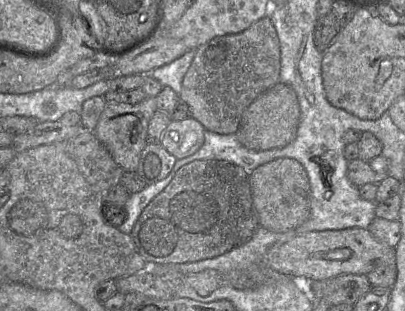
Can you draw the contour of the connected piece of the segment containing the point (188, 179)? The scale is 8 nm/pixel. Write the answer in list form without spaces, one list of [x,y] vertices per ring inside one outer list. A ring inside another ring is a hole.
[[[208,159],[182,166],[169,184],[144,208],[130,235],[147,264],[181,264],[222,255],[247,242],[259,227],[252,201],[250,175],[231,162]]]

